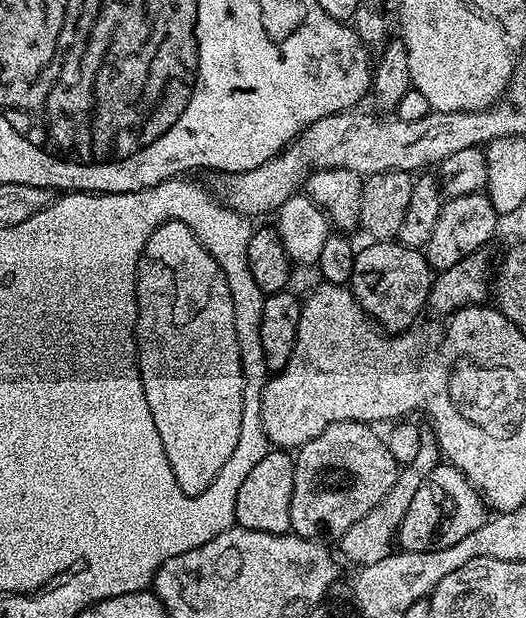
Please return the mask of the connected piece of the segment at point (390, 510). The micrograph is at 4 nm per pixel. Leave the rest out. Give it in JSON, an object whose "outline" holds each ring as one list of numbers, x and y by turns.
{"outline":[[423,430,420,434,420,450,416,453,415,460,401,465,396,482,388,490,388,494,380,498,380,502,376,502,376,506,372,506,372,510,368,510,368,514,360,518,360,522,352,522,352,526,344,530,344,534,340,537,343,561,344,559,351,560,356,564,355,566,368,567,380,559,388,558,390,553,395,551,400,522,404,522,404,514,408,514,408,506,412,502,412,497,416,494,416,490,420,490,424,478,432,474,432,470,439,462,440,453,436,434]]}

